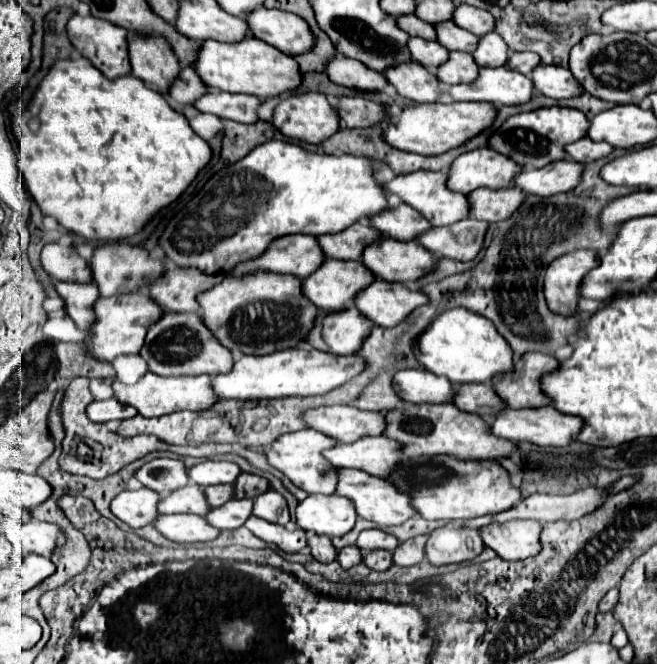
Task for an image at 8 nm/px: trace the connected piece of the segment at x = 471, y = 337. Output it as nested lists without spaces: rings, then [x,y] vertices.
[[[450,309],[438,315],[416,339],[414,353],[428,371],[448,377],[456,387],[464,383],[486,383],[496,375],[504,375],[514,369],[514,353],[492,321],[466,309]]]

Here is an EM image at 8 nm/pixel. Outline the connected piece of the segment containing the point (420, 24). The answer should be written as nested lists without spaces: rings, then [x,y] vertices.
[[[416,15],[398,17],[398,25],[406,33],[410,33],[412,37],[422,37],[422,39],[428,39],[428,41],[436,41],[436,29],[434,29],[434,25],[418,19]]]

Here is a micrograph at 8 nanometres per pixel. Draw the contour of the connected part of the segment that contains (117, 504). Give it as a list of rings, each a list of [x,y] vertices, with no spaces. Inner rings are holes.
[[[142,487],[138,491],[122,491],[112,501],[112,513],[132,529],[140,529],[158,519],[158,503],[160,495],[152,489]]]

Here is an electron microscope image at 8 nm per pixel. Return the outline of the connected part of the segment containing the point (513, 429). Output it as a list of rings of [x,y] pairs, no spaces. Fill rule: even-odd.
[[[540,407],[540,409],[504,409],[502,413],[498,413],[498,417],[492,421],[490,429],[494,435],[510,439],[514,443],[520,441],[528,441],[540,447],[568,447],[576,435],[582,431],[584,421],[580,417],[574,415],[566,415],[560,413],[554,407]]]

